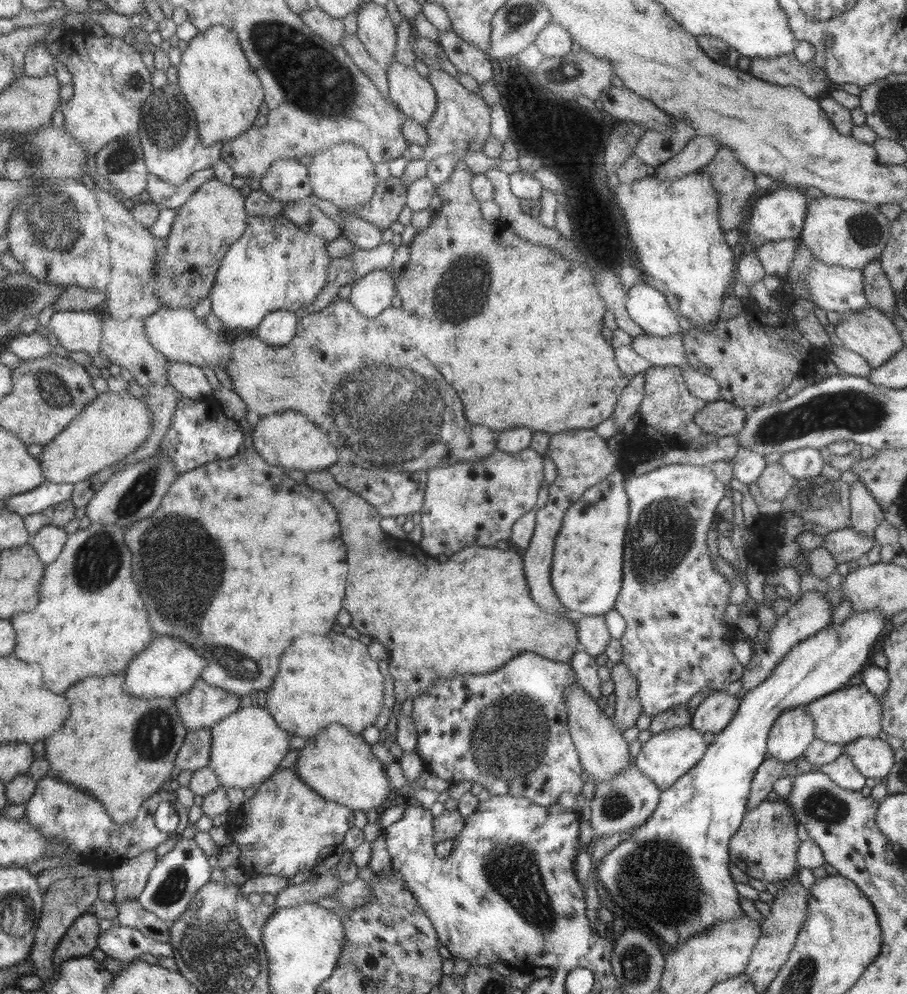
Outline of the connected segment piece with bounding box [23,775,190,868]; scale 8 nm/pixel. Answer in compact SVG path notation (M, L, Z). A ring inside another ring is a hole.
M47 775L40 779L37 785L32 797L24 803L23 818L30 820L31 825L35 828L39 828L41 834L49 842L59 842L61 838L65 838L71 849L78 855L98 852L98 858L106 864L112 864L114 868L126 860L136 858L142 852L155 850L158 844L182 834L186 824L190 824L188 814L184 814L184 816L180 816L180 824L178 824L180 829L176 829L172 833L164 833L154 825L154 813L160 802L168 800L178 810L180 802L176 799L174 792L161 790L147 800L136 819L128 824L116 824L111 816L108 816L104 805L99 800L76 789L73 784L66 784L59 777Z

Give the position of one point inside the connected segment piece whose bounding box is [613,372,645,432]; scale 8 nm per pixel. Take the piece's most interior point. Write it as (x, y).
(629, 402)

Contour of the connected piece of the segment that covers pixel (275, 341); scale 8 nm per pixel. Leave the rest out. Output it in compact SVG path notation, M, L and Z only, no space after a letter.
M277 310L256 327L256 336L269 345L287 345L298 334L298 316L285 310Z

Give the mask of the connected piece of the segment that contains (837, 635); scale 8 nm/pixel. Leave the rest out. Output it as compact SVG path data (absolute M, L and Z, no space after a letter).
M867 610L866 612L854 612L851 613L849 618L843 621L839 626L828 626L822 629L818 634L809 636L806 640L800 641L794 646L784 659L780 661L778 665L772 671L772 674L764 681L760 683L760 686L753 688L745 694L744 698L739 702L738 710L734 715L734 718L728 723L728 726L722 730L722 732L714 735L714 741L708 745L704 756L700 759L700 762L696 764L690 771L685 772L683 777L680 777L668 790L662 791L660 794L660 801L658 801L657 807L650 815L650 818L646 820L644 824L636 827L631 832L629 839L622 841L617 847L615 847L609 854L604 856L601 861L597 862L597 876L598 880L602 882L602 886L606 888L606 894L608 898L624 912L627 917L634 918L634 920L641 924L643 928L650 931L656 938L662 940L662 945L666 946L678 946L681 942L688 940L691 936L704 932L707 928L716 926L719 922L726 922L727 920L734 920L743 916L743 910L740 907L739 894L736 891L734 885L734 879L730 875L730 859L729 859L729 842L732 836L738 832L739 826L742 824L744 815L748 810L748 800L751 788L751 782L754 773L757 768L766 760L767 753L767 738L769 730L776 720L777 716L780 716L781 711L788 710L789 708L804 707L810 704L813 700L818 700L821 696L834 692L836 689L844 688L847 686L848 681L858 674L864 666L867 666L870 662L870 654L874 651L874 646L878 642L880 636L884 636L890 630L890 619L881 615L881 612L877 610Z

